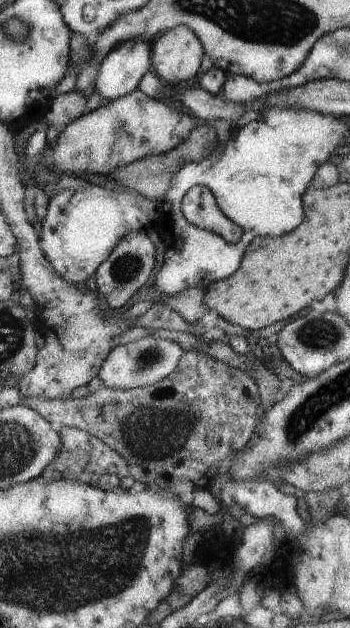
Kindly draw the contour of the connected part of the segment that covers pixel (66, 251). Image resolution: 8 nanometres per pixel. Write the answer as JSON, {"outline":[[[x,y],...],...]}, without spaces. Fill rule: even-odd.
{"outline":[[[89,183],[81,190],[58,191],[48,200],[39,246],[57,276],[84,287],[87,279],[93,278],[101,263],[111,256],[121,238],[137,230],[149,232],[156,225],[156,219],[151,216],[157,215],[159,206],[160,202],[151,202],[139,192],[121,188],[121,185],[111,190]]]}

